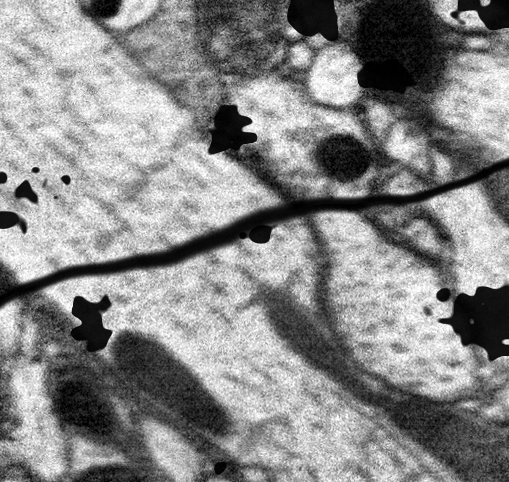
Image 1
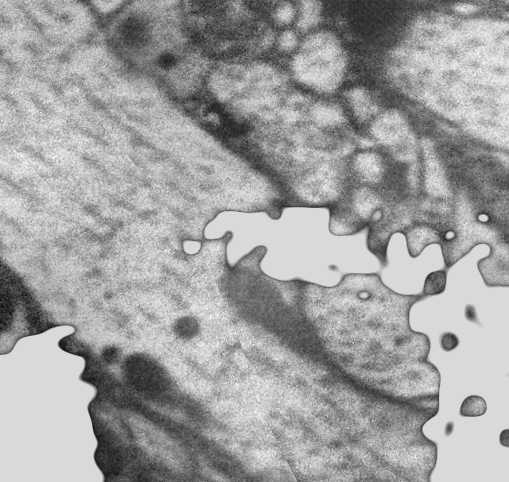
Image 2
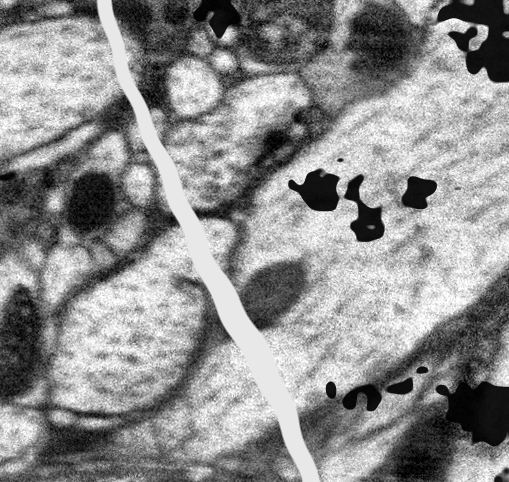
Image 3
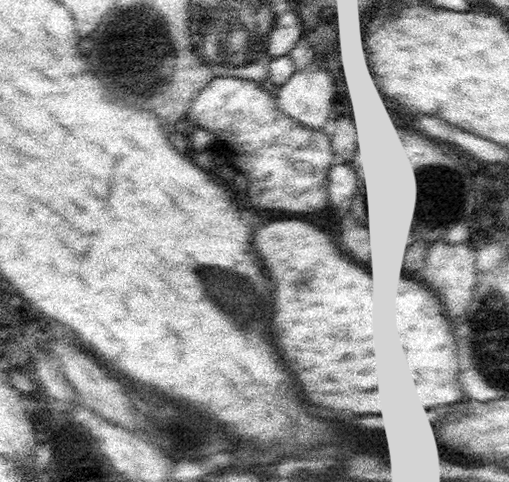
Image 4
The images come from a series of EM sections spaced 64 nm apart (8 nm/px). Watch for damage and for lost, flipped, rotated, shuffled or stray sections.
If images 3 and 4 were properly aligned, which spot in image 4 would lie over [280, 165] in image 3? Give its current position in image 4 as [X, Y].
[212, 170]

